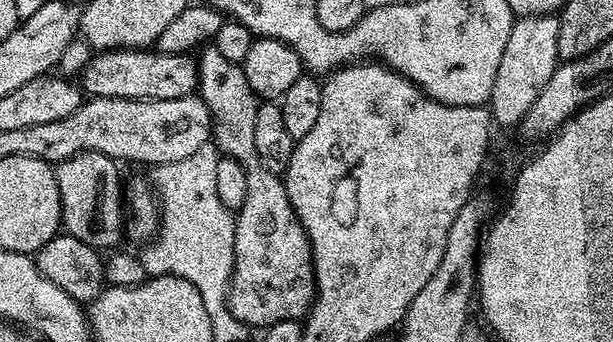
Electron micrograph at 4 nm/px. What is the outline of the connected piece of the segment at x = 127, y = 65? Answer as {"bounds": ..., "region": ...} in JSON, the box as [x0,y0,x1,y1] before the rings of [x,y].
{"bounds":[79,48,198,100],"region":[[[136,48],[101,50],[79,73],[79,84],[90,97],[106,96],[107,98],[131,98],[132,100],[183,98],[192,96],[198,91],[197,62],[189,54],[160,50],[138,50]]]}

